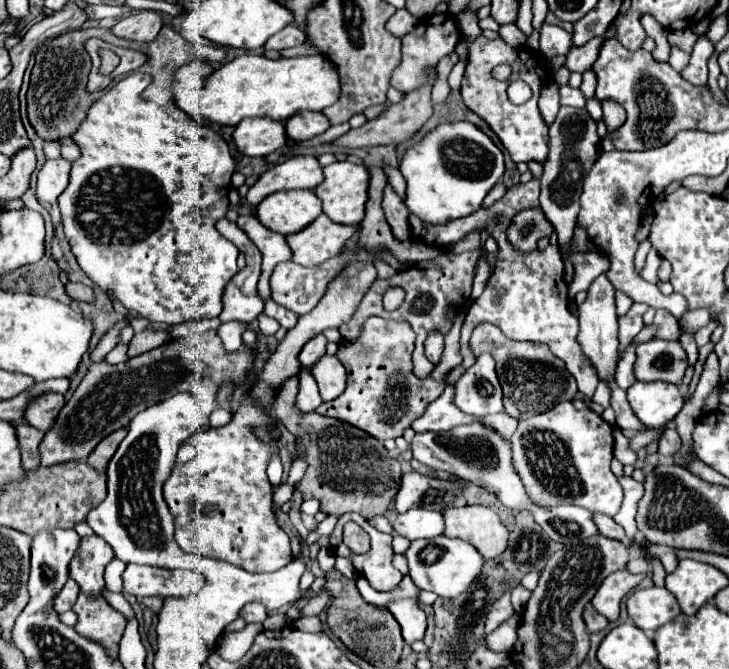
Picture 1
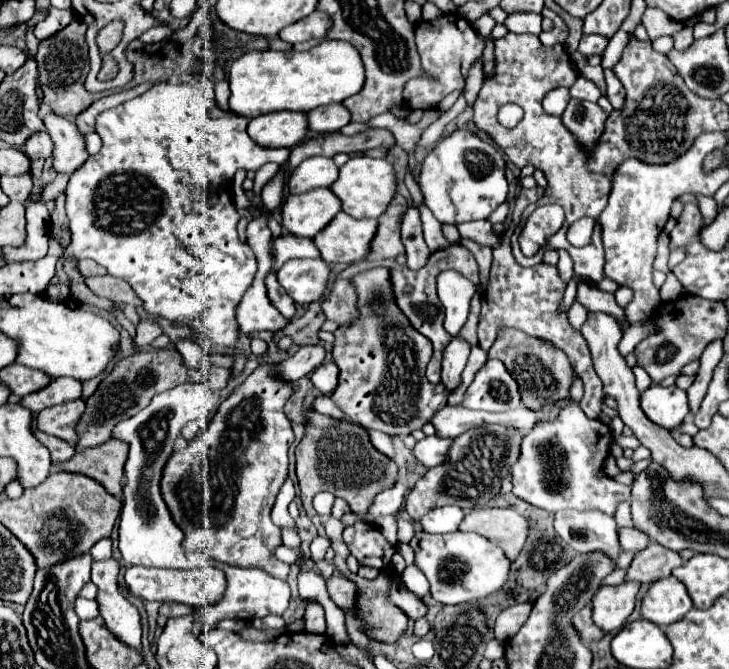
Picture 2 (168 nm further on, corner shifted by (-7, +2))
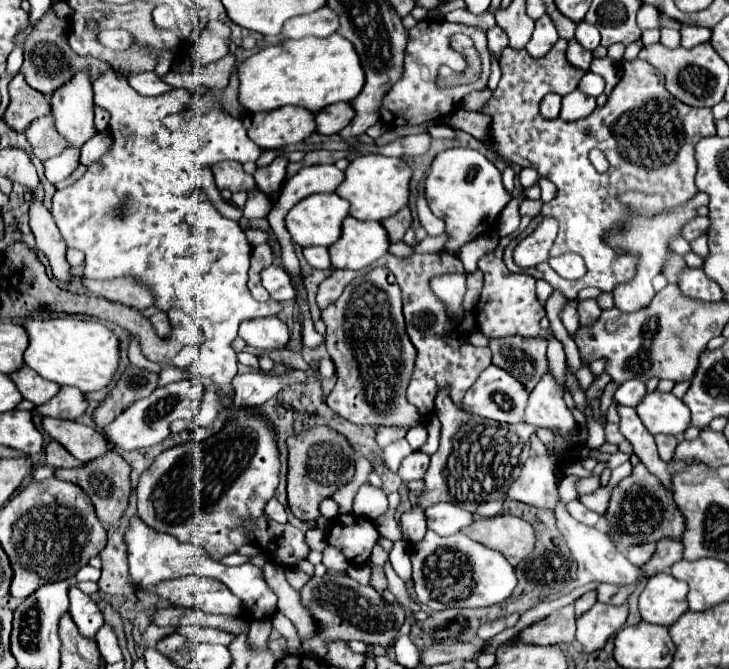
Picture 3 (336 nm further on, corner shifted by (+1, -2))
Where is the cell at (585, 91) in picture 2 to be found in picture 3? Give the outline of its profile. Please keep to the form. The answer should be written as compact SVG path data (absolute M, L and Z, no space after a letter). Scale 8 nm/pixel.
M589 71L582 77L578 89L584 89L584 93L588 93L592 97L598 97L604 91L604 79L600 75L594 75L592 71Z

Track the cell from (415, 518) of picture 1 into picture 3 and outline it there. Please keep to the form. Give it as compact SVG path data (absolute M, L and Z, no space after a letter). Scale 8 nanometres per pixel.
M436 503L426 509L428 529L440 535L454 535L460 529L468 527L472 521L474 515L456 503Z

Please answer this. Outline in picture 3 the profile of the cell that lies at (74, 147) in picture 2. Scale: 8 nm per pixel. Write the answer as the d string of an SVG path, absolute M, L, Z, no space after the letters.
M78 71L68 83L52 93L54 125L72 147L82 147L98 133L94 127L92 95L88 71Z

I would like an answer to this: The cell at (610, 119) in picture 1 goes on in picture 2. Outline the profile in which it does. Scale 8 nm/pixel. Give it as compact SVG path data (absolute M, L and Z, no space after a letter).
M606 69L604 75L606 75L606 85L608 85L608 91L606 91L608 101L612 103L614 109L622 109L624 107L624 87L622 87L622 83L616 79L612 69Z

